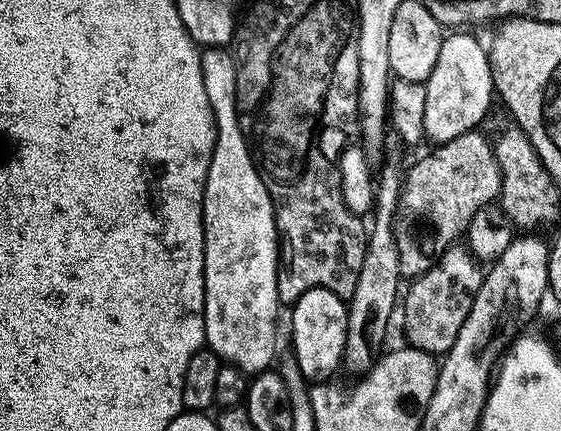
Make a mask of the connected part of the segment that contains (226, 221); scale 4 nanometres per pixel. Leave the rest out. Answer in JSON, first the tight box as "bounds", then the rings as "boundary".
{"bounds":[201,47,279,374],"boundary":[[[228,47],[205,48],[201,54],[201,69],[203,70],[203,84],[207,89],[207,98],[213,107],[213,123],[217,125],[215,150],[211,158],[211,166],[205,183],[205,199],[201,202],[201,210],[205,213],[205,342],[212,351],[221,357],[222,361],[236,366],[246,374],[257,374],[268,369],[273,360],[273,351],[277,348],[277,265],[279,263],[279,237],[277,235],[277,209],[273,207],[273,196],[265,185],[265,179],[254,161],[251,145],[243,127],[242,117],[239,115],[236,100],[236,72],[237,62],[234,53]]]}

